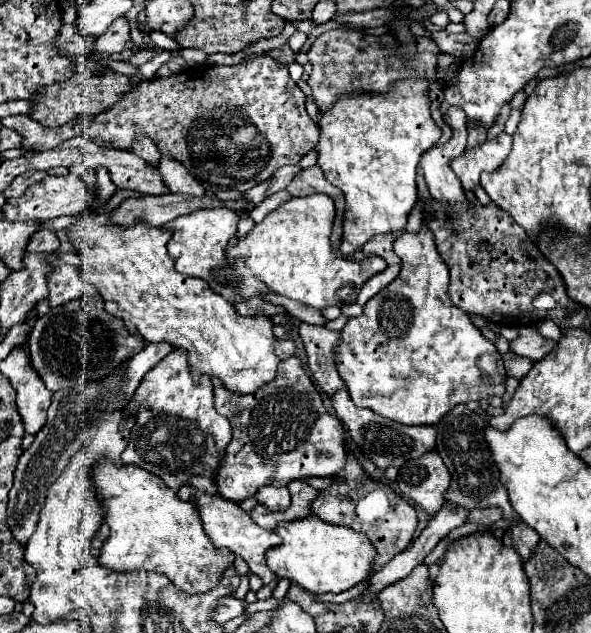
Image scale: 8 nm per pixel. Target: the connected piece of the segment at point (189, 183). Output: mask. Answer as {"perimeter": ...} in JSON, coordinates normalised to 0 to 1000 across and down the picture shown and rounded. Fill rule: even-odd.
{"perimeter":[[[274,245],[267,270],[271,270],[271,276],[274,276],[288,305],[311,305],[311,308],[321,308],[321,311],[345,311],[349,308],[342,292],[294,248]]]}

